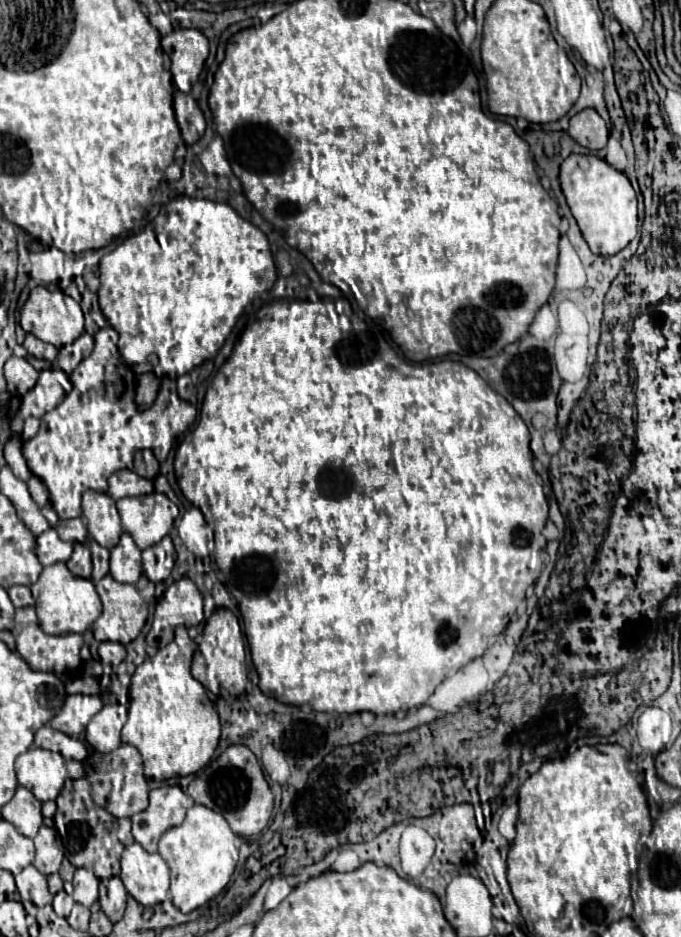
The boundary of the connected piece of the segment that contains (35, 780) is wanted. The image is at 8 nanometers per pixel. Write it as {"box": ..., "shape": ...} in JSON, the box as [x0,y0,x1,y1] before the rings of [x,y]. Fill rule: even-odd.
{"box":[15,748,67,802],"shape":[[[29,748],[15,760],[15,772],[21,786],[33,792],[39,802],[55,800],[67,778],[65,760],[57,752]]]}

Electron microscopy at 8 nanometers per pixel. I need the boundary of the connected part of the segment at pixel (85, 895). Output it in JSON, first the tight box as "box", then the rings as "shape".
{"box":[73,868,99,906],"shape":[[[77,868],[75,870],[75,878],[73,878],[73,900],[83,904],[83,906],[91,906],[97,898],[99,898],[99,878],[87,870],[87,868]]]}

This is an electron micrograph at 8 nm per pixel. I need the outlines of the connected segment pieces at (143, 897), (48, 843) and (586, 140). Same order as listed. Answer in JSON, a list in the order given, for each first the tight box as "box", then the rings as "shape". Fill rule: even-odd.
[{"box":[121,842,169,906],"shape":[[[137,842],[127,846],[121,856],[121,880],[127,892],[143,906],[155,906],[167,898],[169,868],[155,852],[145,852]]]},{"box":[33,826,63,876],"shape":[[[41,826],[37,836],[33,838],[33,842],[37,848],[37,856],[35,856],[33,866],[45,876],[57,872],[61,866],[61,860],[63,860],[63,852],[57,846],[55,830],[49,826]]]},{"box":[567,108,609,150],"shape":[[[585,108],[571,116],[567,132],[573,140],[591,150],[601,150],[607,144],[609,136],[605,120],[593,108]]]}]

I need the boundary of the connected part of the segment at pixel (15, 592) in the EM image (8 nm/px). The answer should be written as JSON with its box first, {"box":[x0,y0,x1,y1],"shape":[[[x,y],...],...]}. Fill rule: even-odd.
{"box":[7,586,35,608],"shape":[[[11,586],[7,592],[9,592],[9,598],[11,598],[15,608],[23,608],[23,606],[33,606],[35,604],[29,586]]]}

